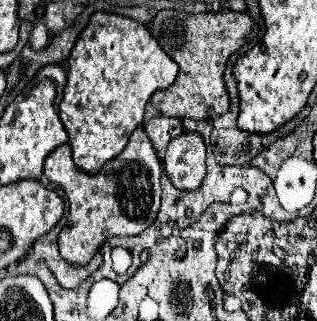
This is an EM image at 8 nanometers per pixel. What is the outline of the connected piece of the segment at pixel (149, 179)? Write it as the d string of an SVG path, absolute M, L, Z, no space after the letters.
M142 126L132 132L124 152L104 164L98 174L86 174L76 168L70 144L62 144L46 158L44 176L60 186L70 200L70 226L60 232L58 248L62 258L74 266L88 264L110 236L142 234L152 226L160 208L162 162Z

